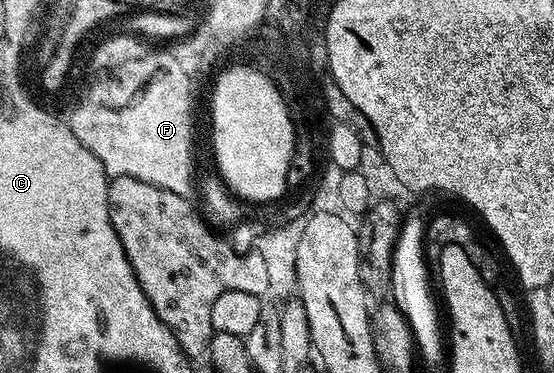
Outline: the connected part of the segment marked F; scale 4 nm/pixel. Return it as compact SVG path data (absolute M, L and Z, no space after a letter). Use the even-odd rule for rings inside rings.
M116 33L114 35L113 39L106 40L102 45L100 43L92 54L90 62L92 72L89 73L88 71L86 75L86 78L88 77L88 88L85 89L80 104L73 109L72 119L70 118L70 126L74 137L78 137L78 141L82 141L82 145L86 149L90 149L90 153L94 153L94 157L98 157L98 161L104 166L105 175L109 177L118 175L134 177L138 181L146 181L150 185L170 189L170 193L188 191L188 182L194 179L194 172L192 172L192 85L194 85L194 79L186 75L185 70L182 69L171 50L163 51L160 48L163 46L153 45L151 42L133 34Z

